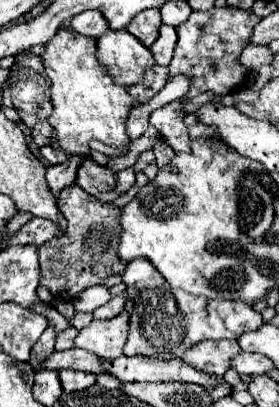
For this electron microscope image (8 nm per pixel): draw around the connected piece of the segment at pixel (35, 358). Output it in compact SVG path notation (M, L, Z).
M49 327L43 331L43 335L39 337L39 341L33 345L33 349L31 349L31 359L29 359L29 363L33 365L33 369L37 371L37 369L41 369L39 367L39 363L43 361L43 359L47 359L53 351L55 351L55 331L51 331Z

